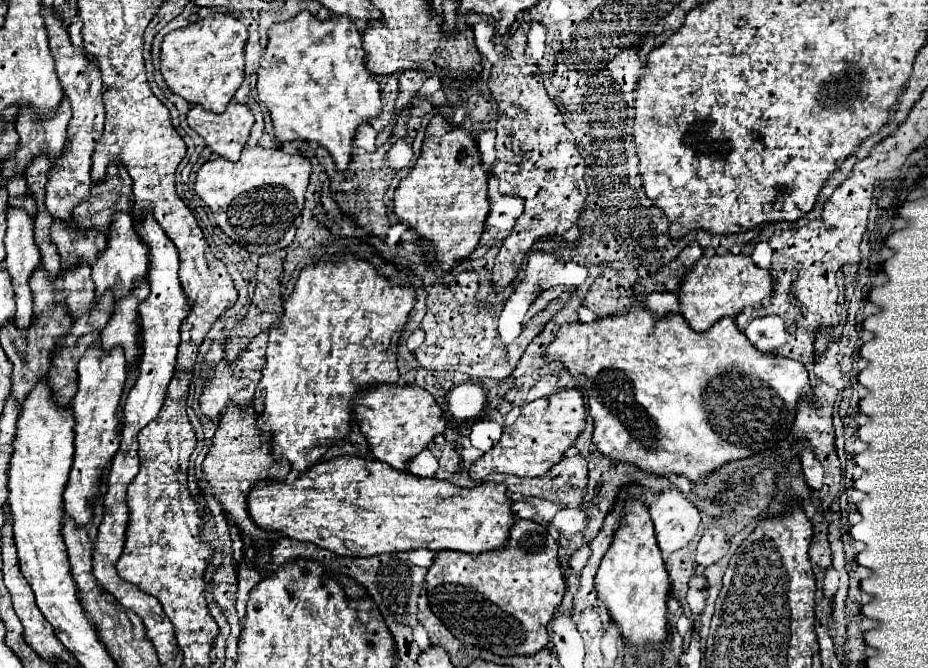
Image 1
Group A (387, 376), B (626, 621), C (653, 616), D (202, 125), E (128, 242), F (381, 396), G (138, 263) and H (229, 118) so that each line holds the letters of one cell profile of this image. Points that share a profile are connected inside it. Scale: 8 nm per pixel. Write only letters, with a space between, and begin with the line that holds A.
A
B C
D H
E G
F

